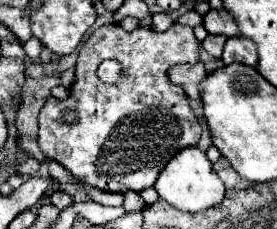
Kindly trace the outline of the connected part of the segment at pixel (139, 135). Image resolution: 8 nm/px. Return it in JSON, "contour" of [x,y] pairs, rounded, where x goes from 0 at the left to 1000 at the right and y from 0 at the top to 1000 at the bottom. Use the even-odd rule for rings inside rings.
{"contour":[[[375,105],[325,148],[296,192],[274,262],[274,358],[253,376],[253,419],[238,437],[173,428],[137,507],[137,638],[152,672],[181,699],[224,716],[260,769],[296,795],[383,830],[448,847],[462,830],[513,838],[556,812],[570,760],[606,716],[606,699],[671,638],[700,638],[722,611],[729,559],[708,498],[686,472],[686,437],[657,376],[628,367],[606,306],[643,279],[715,279],[722,271],[722,183],[708,175],[686,114],[621,105],[599,140],[563,140],[556,122],[498,114],[484,140],[448,140],[433,105]],[[412,253],[448,297],[448,349],[419,376],[361,358],[347,306],[368,262]]]}

